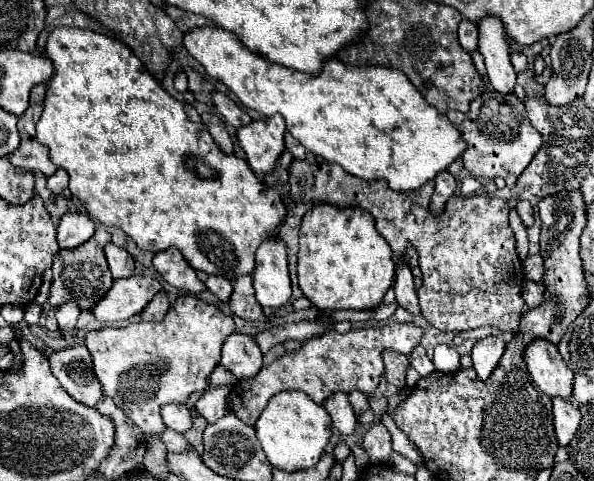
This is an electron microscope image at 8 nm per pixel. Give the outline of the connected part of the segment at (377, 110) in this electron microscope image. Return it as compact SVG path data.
M219 27L193 29L183 37L183 43L187 51L205 67L207 75L225 83L229 91L233 91L241 99L243 105L255 109L265 117L281 113L287 129L311 153L323 157L329 163L341 165L347 173L361 179L385 179L393 191L419 189L423 183L435 179L437 173L445 171L467 149L457 127L433 105L429 105L425 97L415 89L415 85L407 79L407 75L399 73L397 69L353 67L341 63L339 59L329 59L323 65L323 73L313 77L309 73L265 61L265 57L247 49L239 41L239 37L235 37L235 33Z

